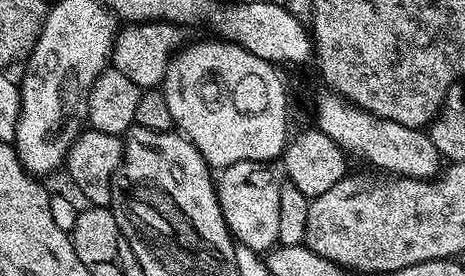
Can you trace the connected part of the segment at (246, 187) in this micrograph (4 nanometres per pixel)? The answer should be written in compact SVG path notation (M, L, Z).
M238 162L223 167L221 176L218 176L216 187L219 198L220 209L223 212L223 218L227 222L228 230L233 239L241 247L252 249L261 254L271 251L278 242L279 225L279 199L281 198L280 186L281 177L271 169L269 163L262 162Z

